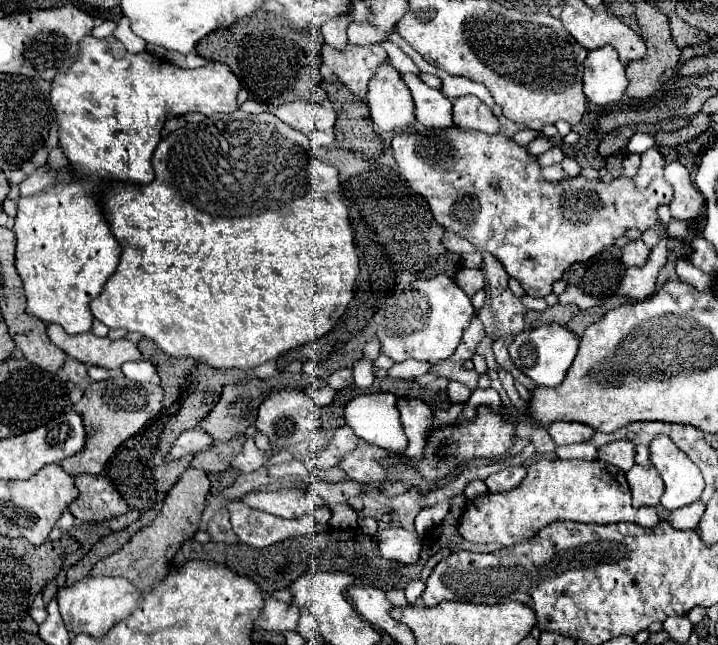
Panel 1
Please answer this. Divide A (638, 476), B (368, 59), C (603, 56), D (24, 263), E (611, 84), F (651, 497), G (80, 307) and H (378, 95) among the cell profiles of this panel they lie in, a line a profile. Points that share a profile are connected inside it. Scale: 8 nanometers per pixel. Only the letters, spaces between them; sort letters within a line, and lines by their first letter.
A F
B
C E
D G
H

